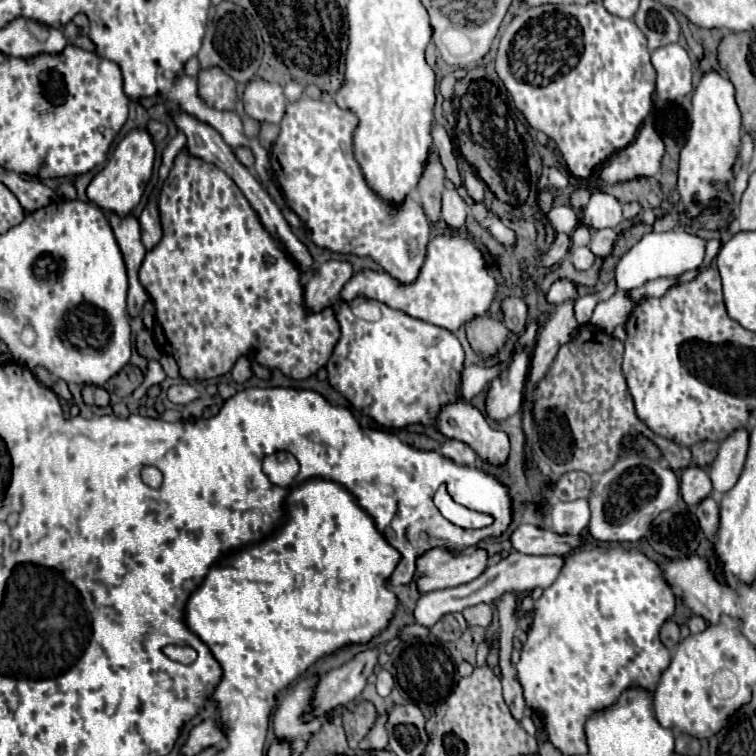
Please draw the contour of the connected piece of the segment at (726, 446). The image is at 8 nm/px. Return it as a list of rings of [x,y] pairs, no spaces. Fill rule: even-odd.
[[[746,428],[734,430],[722,444],[718,450],[716,460],[710,466],[710,480],[716,492],[726,492],[728,488],[732,488],[732,484],[736,484],[744,460],[746,460],[746,452],[748,452],[748,436],[750,432]]]

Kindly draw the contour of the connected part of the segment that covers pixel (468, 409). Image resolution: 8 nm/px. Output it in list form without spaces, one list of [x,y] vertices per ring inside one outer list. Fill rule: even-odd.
[[[456,400],[456,402],[448,402],[440,408],[438,416],[436,416],[436,430],[440,434],[444,434],[446,438],[454,438],[454,440],[460,440],[460,442],[466,442],[474,452],[478,452],[478,456],[482,456],[484,460],[492,462],[492,464],[502,464],[506,462],[508,458],[508,450],[510,450],[510,444],[508,444],[508,436],[500,430],[494,430],[490,428],[490,424],[486,422],[484,414],[472,406],[470,402],[466,400]]]

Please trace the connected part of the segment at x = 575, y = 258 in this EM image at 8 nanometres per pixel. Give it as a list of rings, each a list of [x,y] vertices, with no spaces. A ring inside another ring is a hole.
[[[586,246],[574,248],[570,252],[570,260],[572,260],[572,264],[574,264],[576,270],[588,270],[594,264],[594,256],[592,256],[592,252]]]

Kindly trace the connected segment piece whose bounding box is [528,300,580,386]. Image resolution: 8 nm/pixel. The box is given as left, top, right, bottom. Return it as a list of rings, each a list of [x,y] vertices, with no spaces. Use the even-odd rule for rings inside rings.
[[[566,300],[564,304],[556,306],[552,318],[540,328],[536,348],[532,352],[532,364],[530,364],[530,378],[528,384],[536,384],[546,370],[550,368],[554,356],[558,354],[560,346],[568,344],[572,336],[578,332],[580,324],[574,316],[574,300]]]

